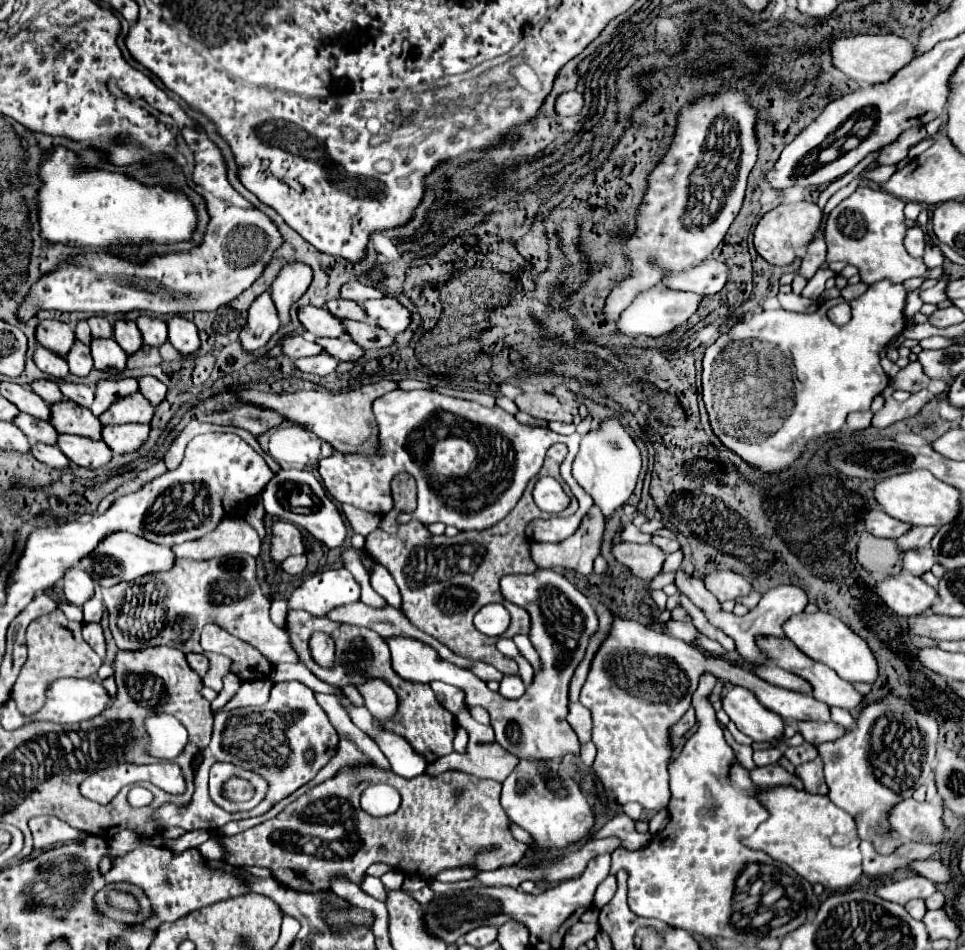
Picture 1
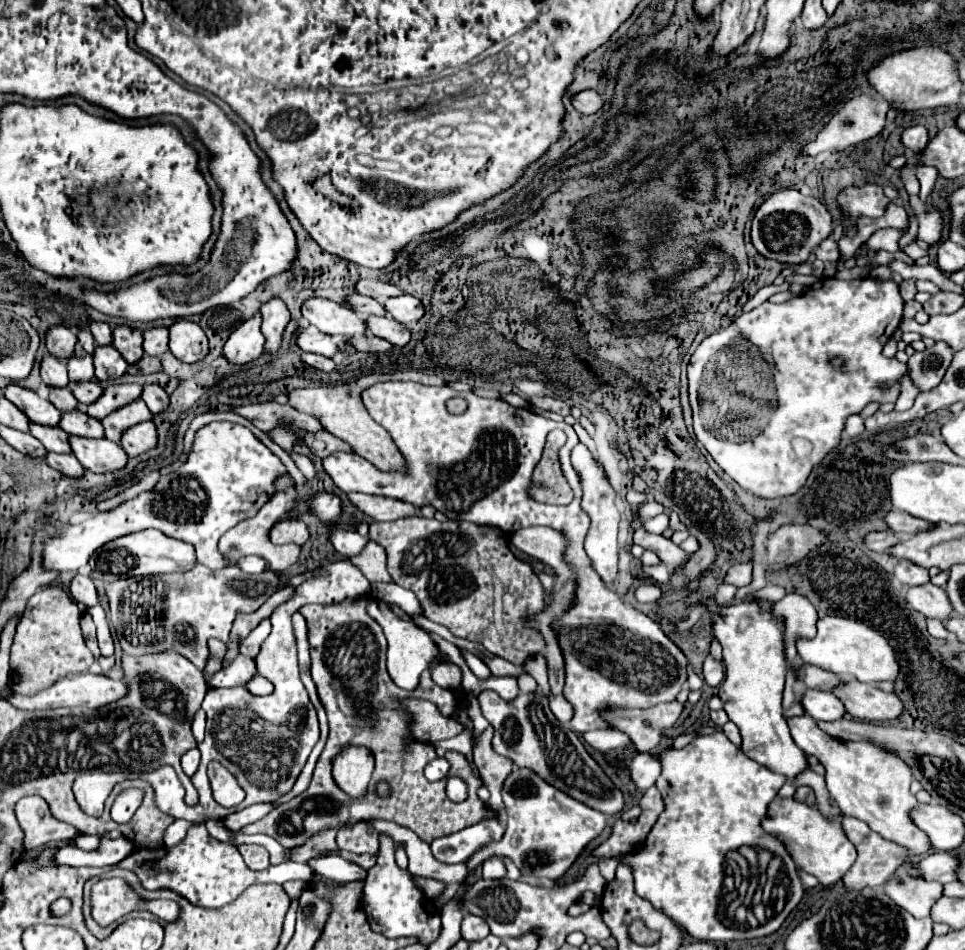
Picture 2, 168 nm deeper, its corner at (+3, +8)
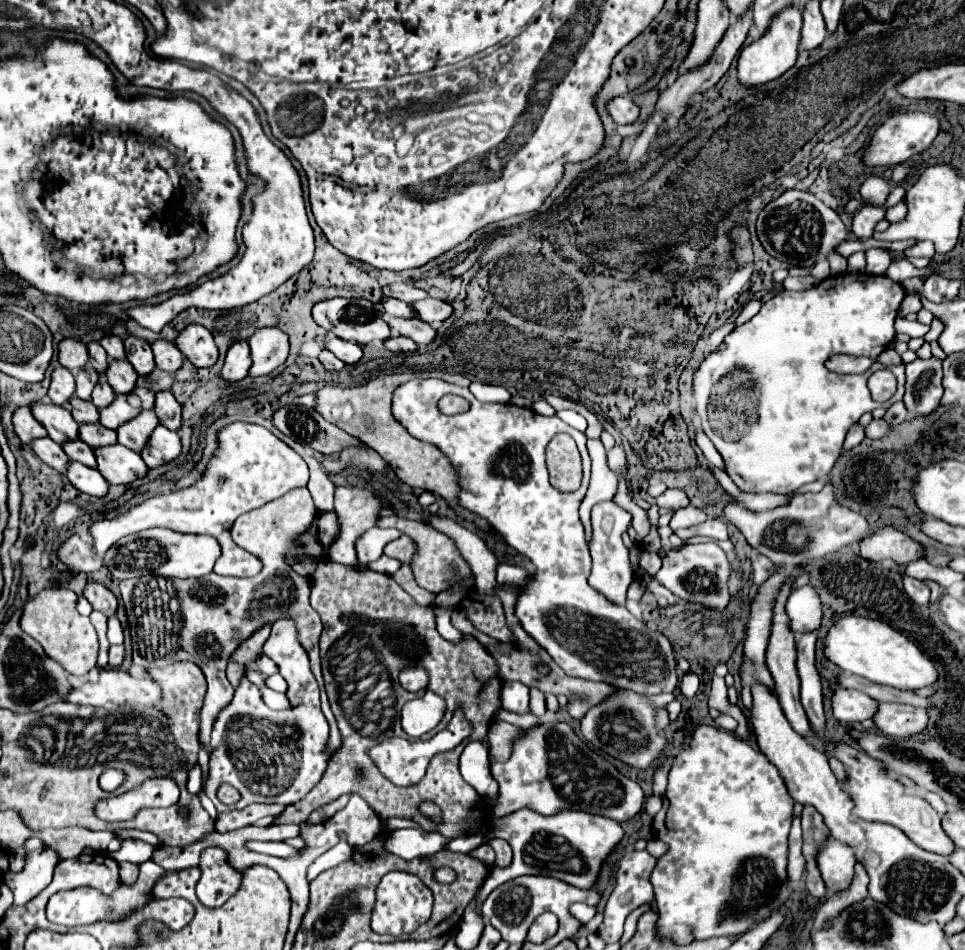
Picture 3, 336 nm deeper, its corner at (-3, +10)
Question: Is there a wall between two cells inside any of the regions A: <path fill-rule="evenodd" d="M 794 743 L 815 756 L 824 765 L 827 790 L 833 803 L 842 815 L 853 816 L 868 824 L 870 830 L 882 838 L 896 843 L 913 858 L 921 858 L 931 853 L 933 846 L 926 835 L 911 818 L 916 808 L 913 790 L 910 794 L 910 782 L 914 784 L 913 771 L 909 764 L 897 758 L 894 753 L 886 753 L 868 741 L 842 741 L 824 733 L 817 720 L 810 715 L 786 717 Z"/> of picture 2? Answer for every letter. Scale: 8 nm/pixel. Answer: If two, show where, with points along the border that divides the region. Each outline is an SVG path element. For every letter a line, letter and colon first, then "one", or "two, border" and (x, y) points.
A: one

